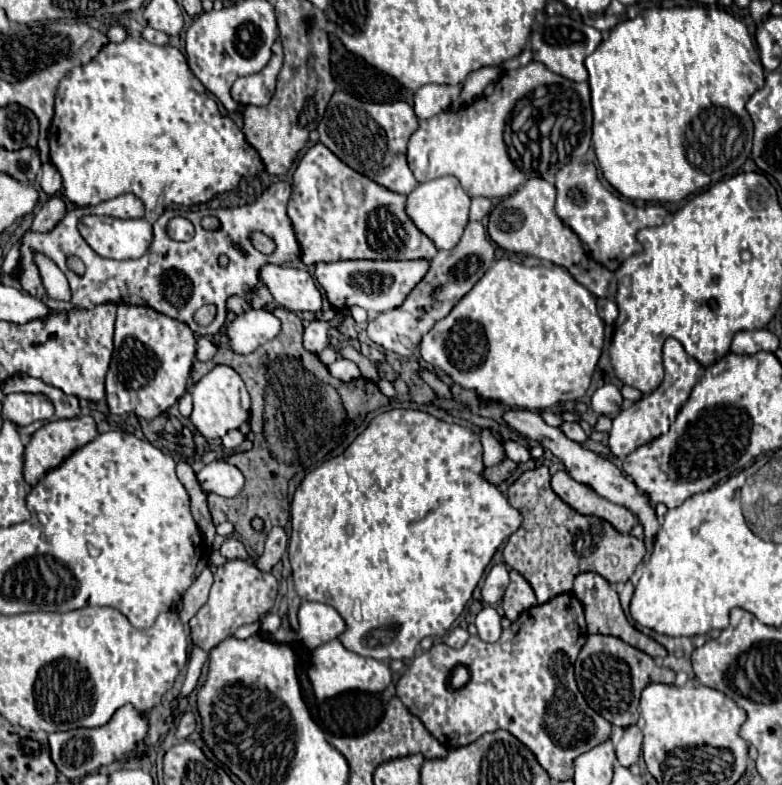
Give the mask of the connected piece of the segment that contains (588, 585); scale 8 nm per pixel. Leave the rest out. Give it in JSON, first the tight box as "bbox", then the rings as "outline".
{"bbox":[573,571,667,657],"outline":[[[587,571],[587,573],[579,573],[575,577],[575,587],[573,587],[573,593],[575,597],[583,603],[585,607],[585,617],[587,617],[587,633],[603,633],[603,635],[615,635],[615,637],[621,637],[623,641],[627,641],[629,645],[645,651],[647,655],[651,657],[667,657],[667,651],[663,645],[659,645],[655,639],[643,635],[641,631],[637,631],[625,617],[623,609],[621,609],[621,603],[619,603],[619,597],[617,597],[617,591],[613,591],[613,587],[599,575],[599,573],[593,573],[593,571]]]}

